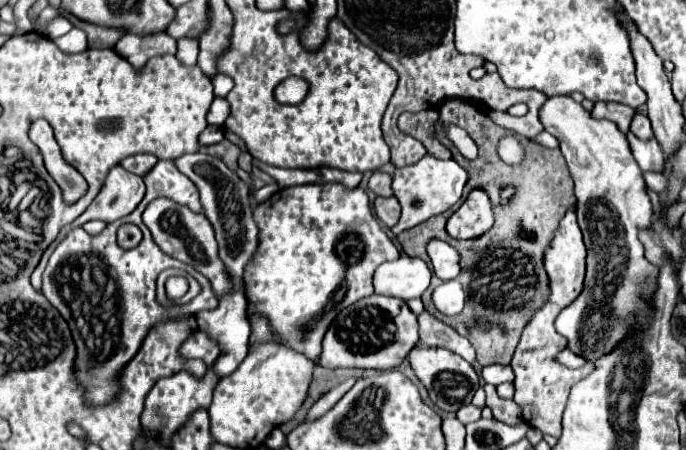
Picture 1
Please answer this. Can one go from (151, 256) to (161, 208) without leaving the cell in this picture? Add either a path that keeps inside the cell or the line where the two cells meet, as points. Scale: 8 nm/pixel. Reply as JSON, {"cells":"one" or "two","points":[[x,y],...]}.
{"cells":"two","points":[[166,258],[166,253],[156,245],[150,230],[141,218],[145,208],[153,200],[170,198],[179,204],[184,204],[192,211],[203,212]]}

